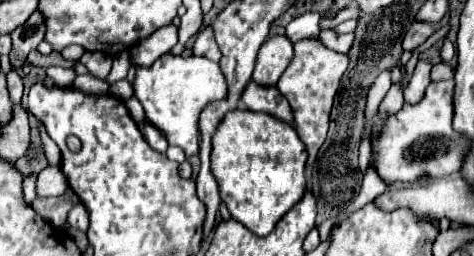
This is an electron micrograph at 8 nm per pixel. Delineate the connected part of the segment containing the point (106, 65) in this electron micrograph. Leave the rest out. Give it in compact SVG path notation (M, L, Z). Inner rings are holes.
M87 51L81 59L79 59L91 75L95 75L97 79L107 79L109 71L111 71L111 57L105 53L95 53L95 51Z

